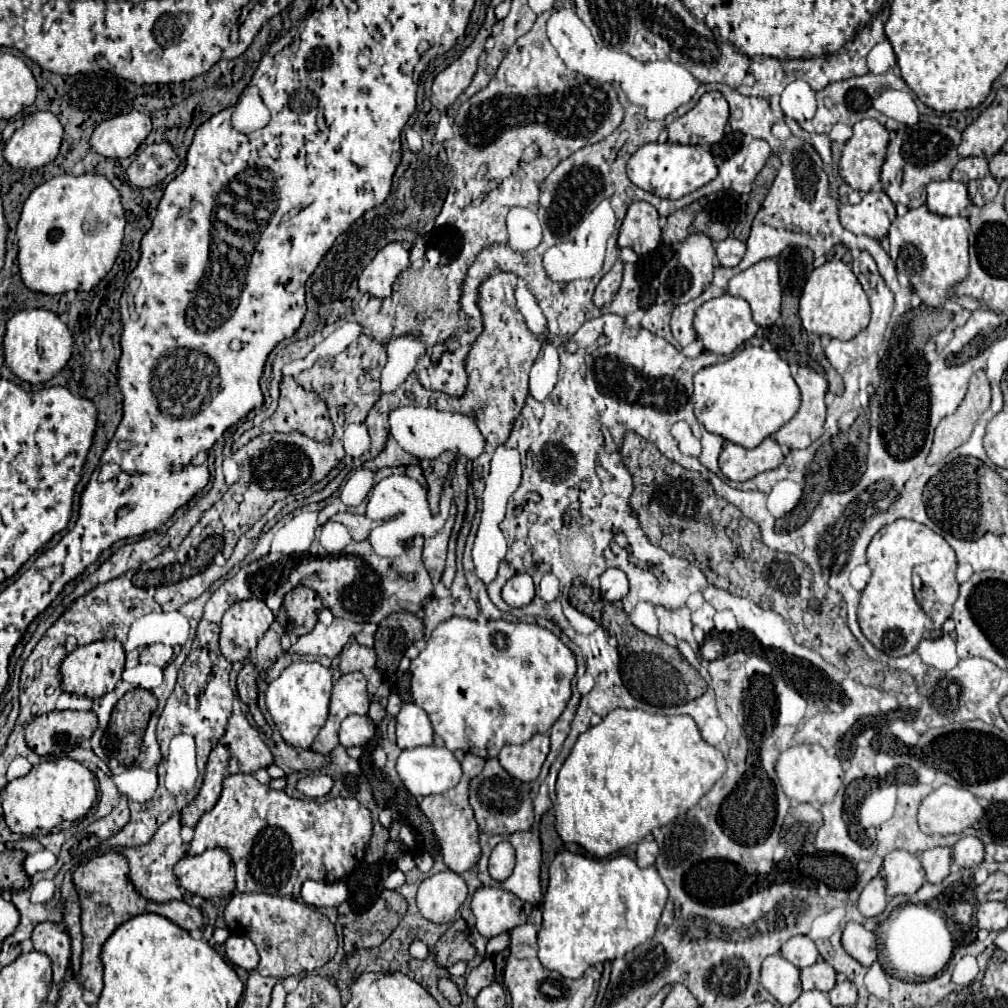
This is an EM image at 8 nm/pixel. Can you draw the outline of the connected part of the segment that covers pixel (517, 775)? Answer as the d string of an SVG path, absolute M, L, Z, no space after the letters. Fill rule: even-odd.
M538 733L522 745L506 745L500 751L498 761L514 779L530 783L540 775L548 751L550 751L548 733Z

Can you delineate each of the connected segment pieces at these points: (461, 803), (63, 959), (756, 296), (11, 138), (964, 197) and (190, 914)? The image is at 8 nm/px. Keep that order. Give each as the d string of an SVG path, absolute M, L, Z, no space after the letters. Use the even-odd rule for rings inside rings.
M466 753L466 757L462 759L464 775L462 775L460 783L456 787L452 787L450 791L446 791L446 793L428 795L420 803L422 813L430 819L432 827L434 827L434 835L436 835L436 839L440 843L440 849L442 849L442 859L454 873L468 871L480 859L480 845L478 845L478 833L480 831L478 831L478 823L474 819L474 811L468 803L468 783L470 783L470 779L474 779L482 771L482 767L484 767L482 757Z
M40 923L32 933L34 949L46 953L52 959L54 983L60 983L68 969L70 959L70 935L66 929L60 929L58 923Z
M762 259L746 271L734 275L728 285L728 293L748 301L752 319L760 327L772 327L780 317L779 268L774 259Z
M36 111L10 123L2 133L2 143L4 143L4 159L14 169L38 169L56 159L62 143L62 125L54 113Z
M934 181L928 185L928 201L926 207L938 215L960 215L972 201L968 197L968 189L960 181Z
M168 901L168 903L160 903L160 915L170 919L172 923L180 925L186 931L194 931L194 929L202 929L204 917L202 911L196 907L190 907L184 901Z

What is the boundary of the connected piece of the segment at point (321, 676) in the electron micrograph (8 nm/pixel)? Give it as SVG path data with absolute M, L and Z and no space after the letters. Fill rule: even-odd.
M304 661L290 663L282 671L282 675L268 685L266 707L286 743L300 749L310 749L318 731L326 723L330 691L332 691L330 669L322 667L320 663L304 663Z

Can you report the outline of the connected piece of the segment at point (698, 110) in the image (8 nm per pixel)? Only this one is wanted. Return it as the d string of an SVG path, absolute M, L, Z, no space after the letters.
M708 91L682 117L674 119L666 131L672 143L682 145L712 145L724 137L728 121L728 103L720 91Z

